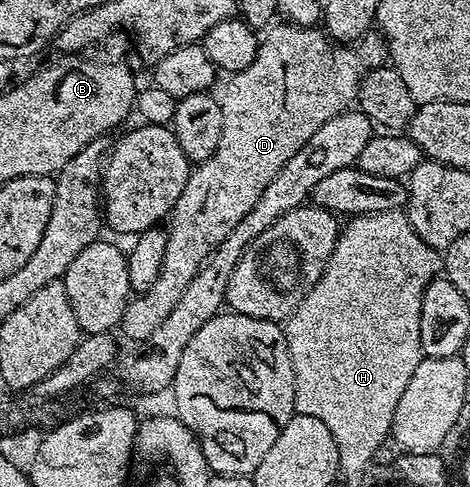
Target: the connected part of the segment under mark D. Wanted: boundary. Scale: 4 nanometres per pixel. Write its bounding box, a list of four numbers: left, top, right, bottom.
[118,22,388,342]

